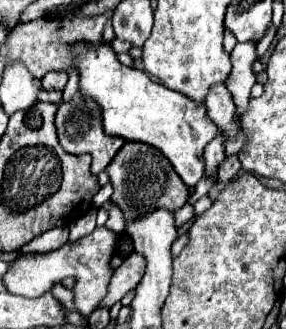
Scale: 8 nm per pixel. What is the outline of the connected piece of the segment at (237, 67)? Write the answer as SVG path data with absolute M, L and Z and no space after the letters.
M255 41L239 43L235 45L231 53L231 73L227 77L225 87L229 89L233 103L235 103L235 117L241 119L241 115L247 111L249 97L251 97L251 87L255 85L255 73L253 73L253 63L257 59L255 53Z

